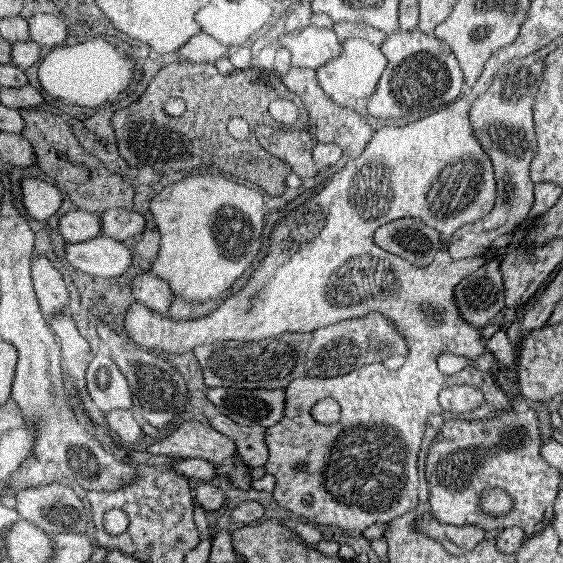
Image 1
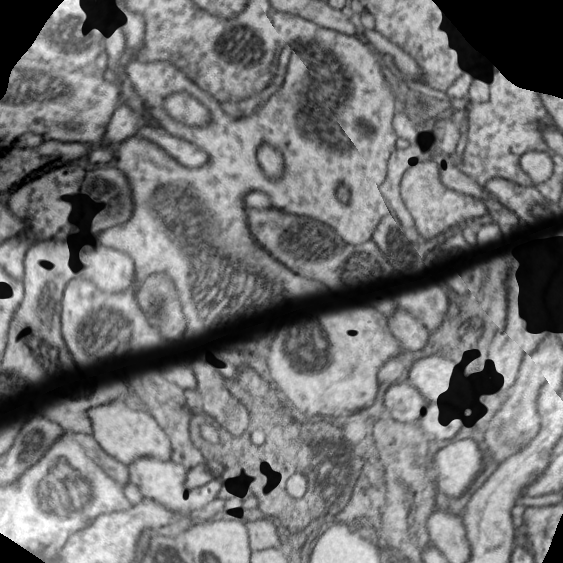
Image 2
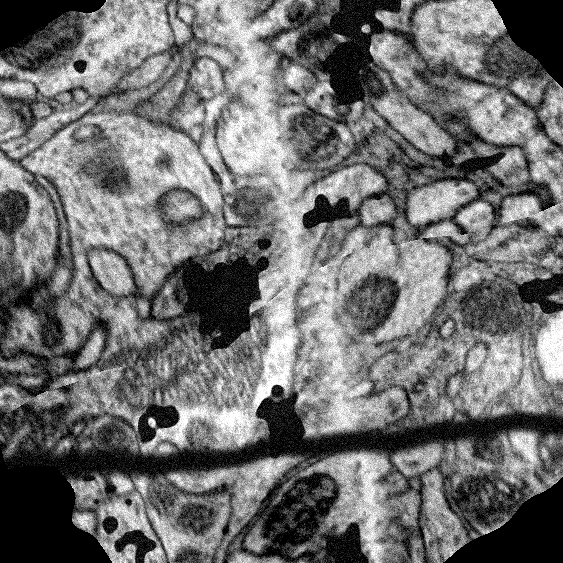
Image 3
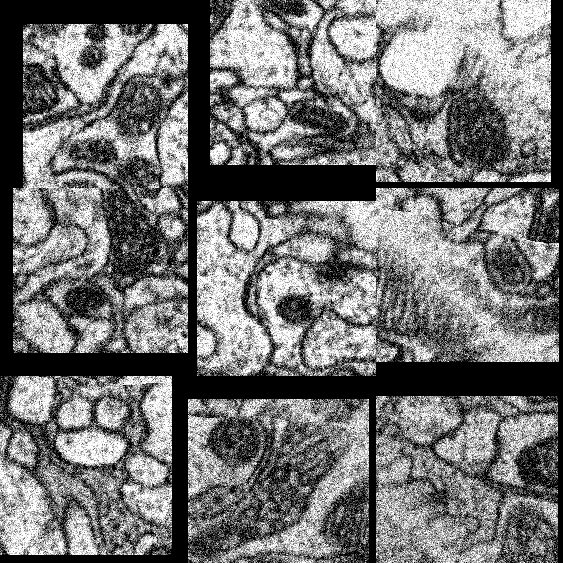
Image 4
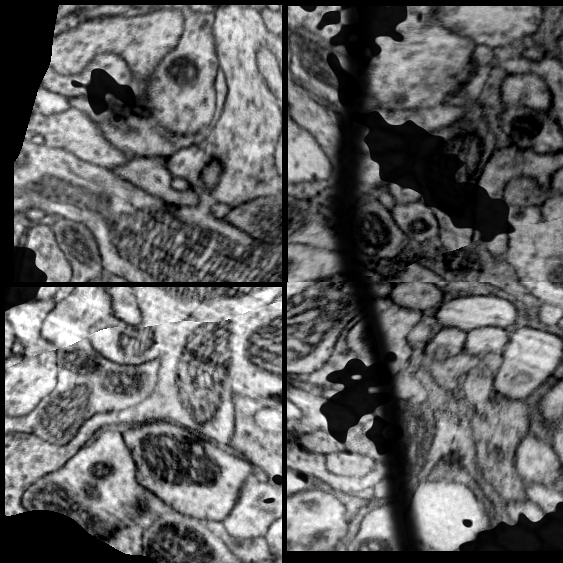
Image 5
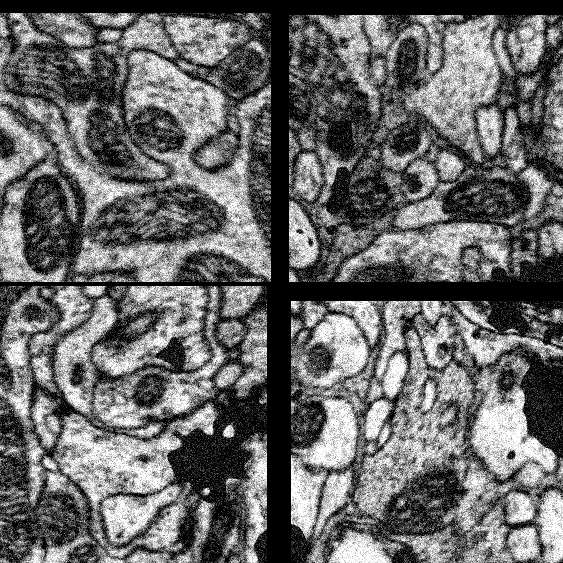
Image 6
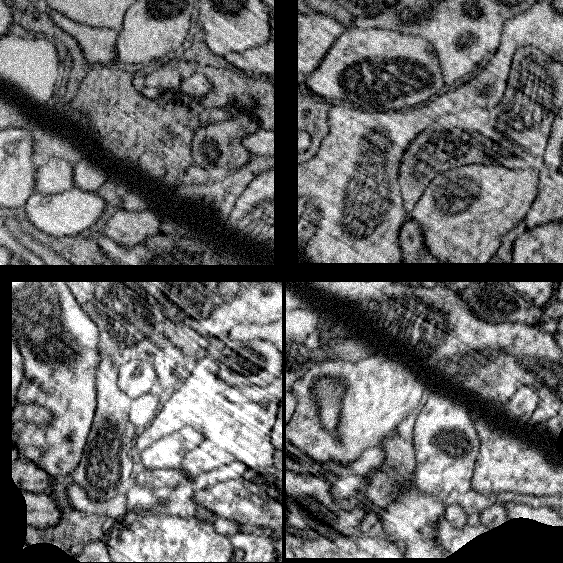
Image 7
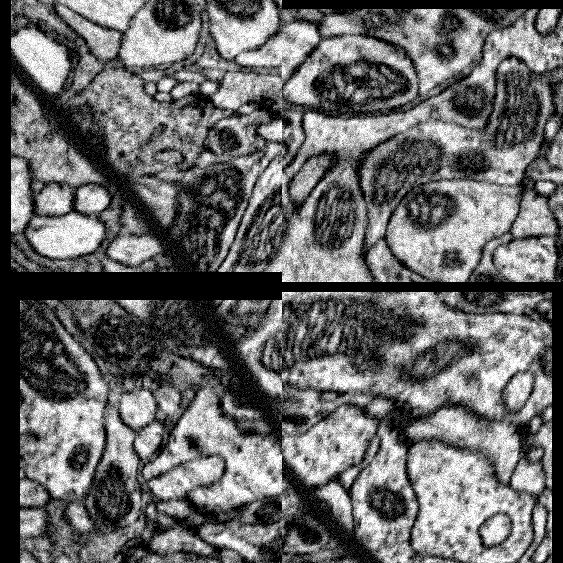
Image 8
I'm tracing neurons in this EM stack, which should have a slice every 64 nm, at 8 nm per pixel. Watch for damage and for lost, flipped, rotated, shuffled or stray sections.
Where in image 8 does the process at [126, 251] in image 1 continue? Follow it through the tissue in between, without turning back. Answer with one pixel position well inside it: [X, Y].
[70, 237]

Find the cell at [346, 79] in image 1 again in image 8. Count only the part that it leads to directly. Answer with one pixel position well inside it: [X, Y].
[290, 46]

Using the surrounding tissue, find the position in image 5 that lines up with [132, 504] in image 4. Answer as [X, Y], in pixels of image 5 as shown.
[436, 279]

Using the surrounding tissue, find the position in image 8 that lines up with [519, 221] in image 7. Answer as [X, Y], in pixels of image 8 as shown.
[501, 234]

